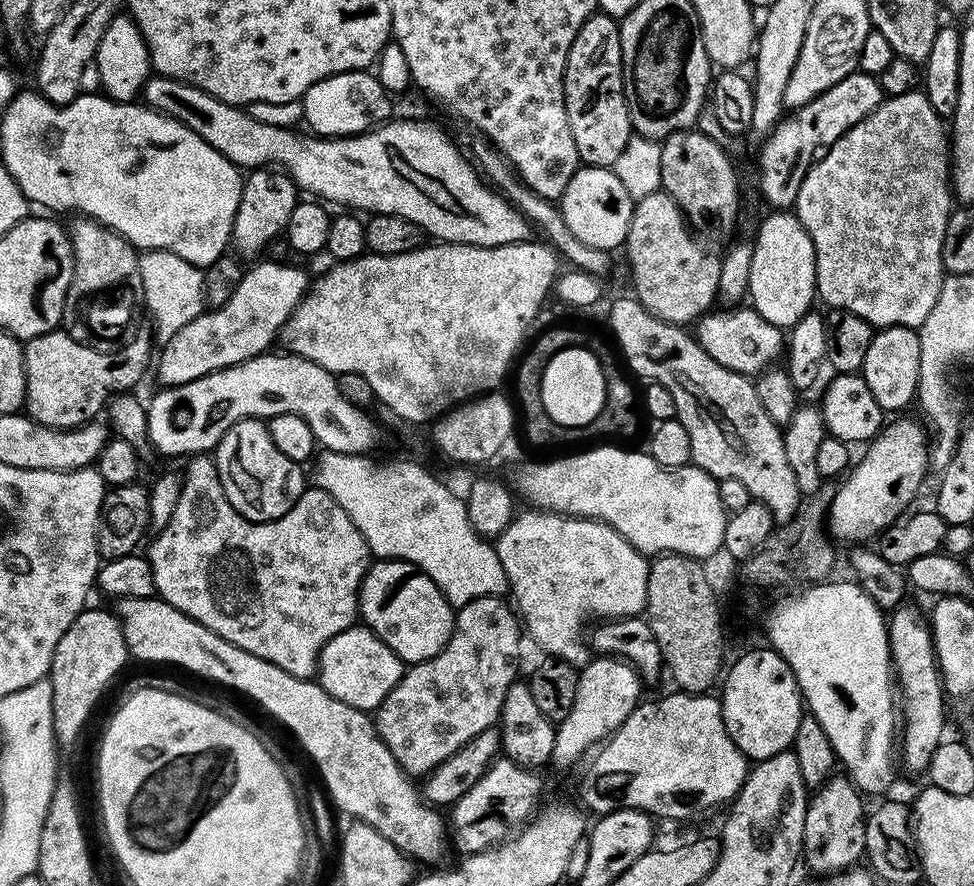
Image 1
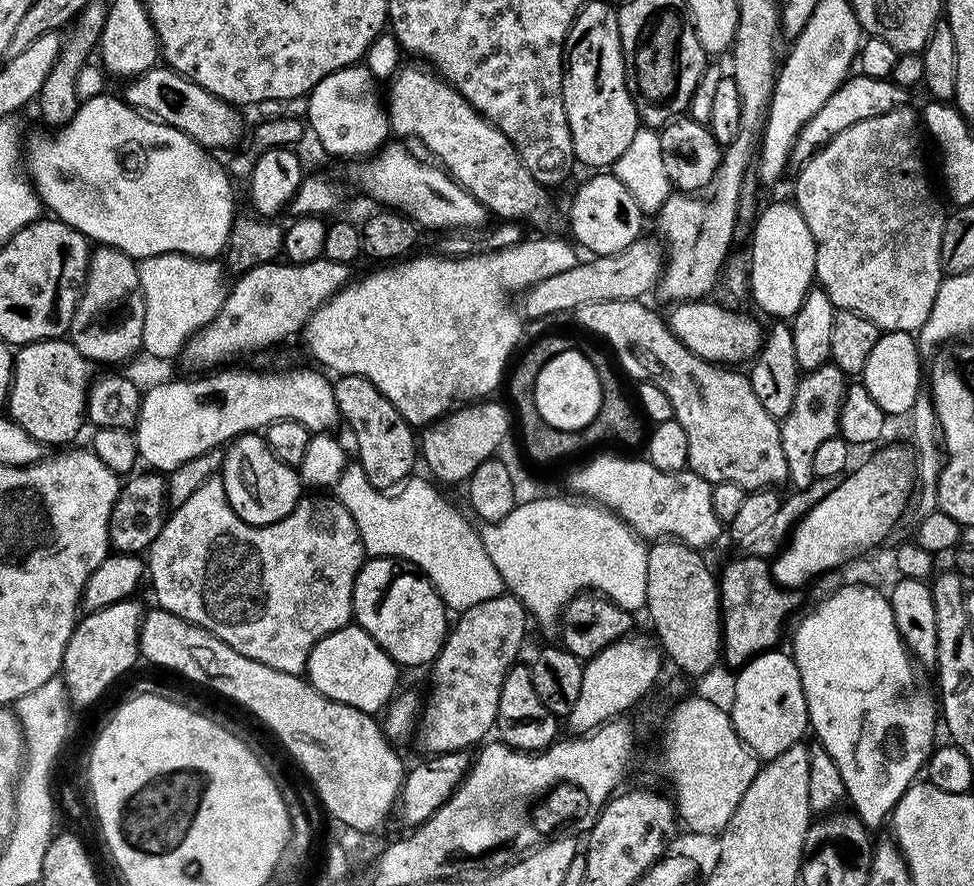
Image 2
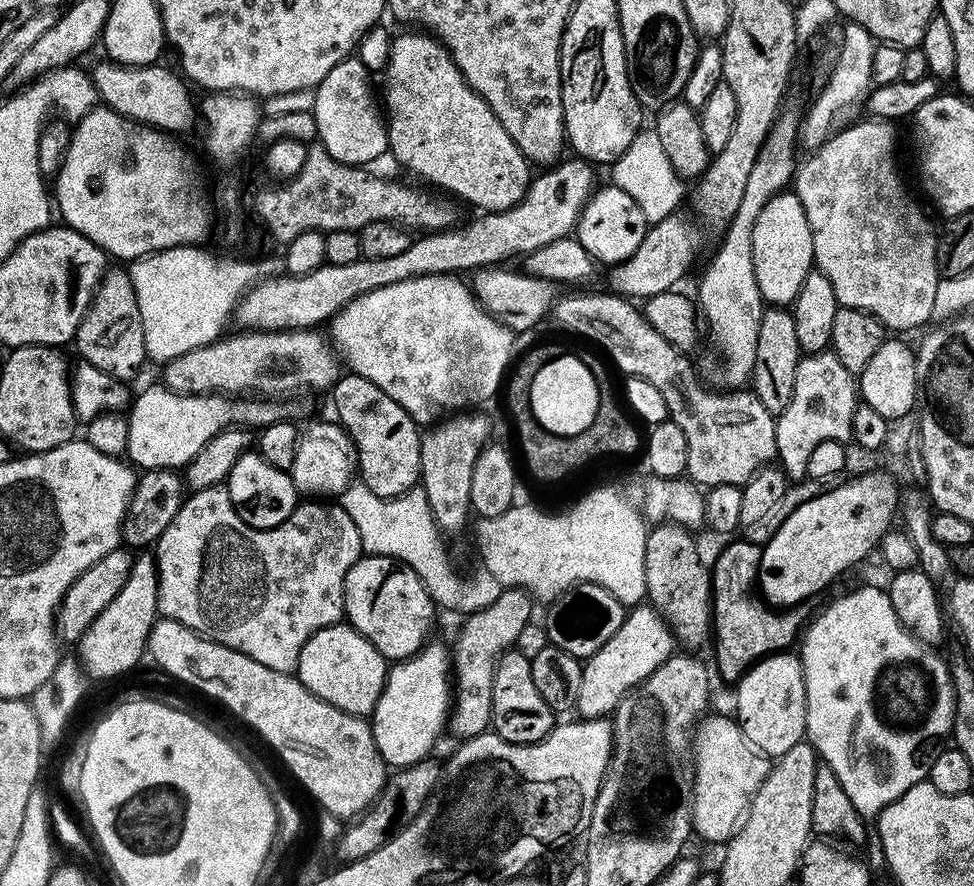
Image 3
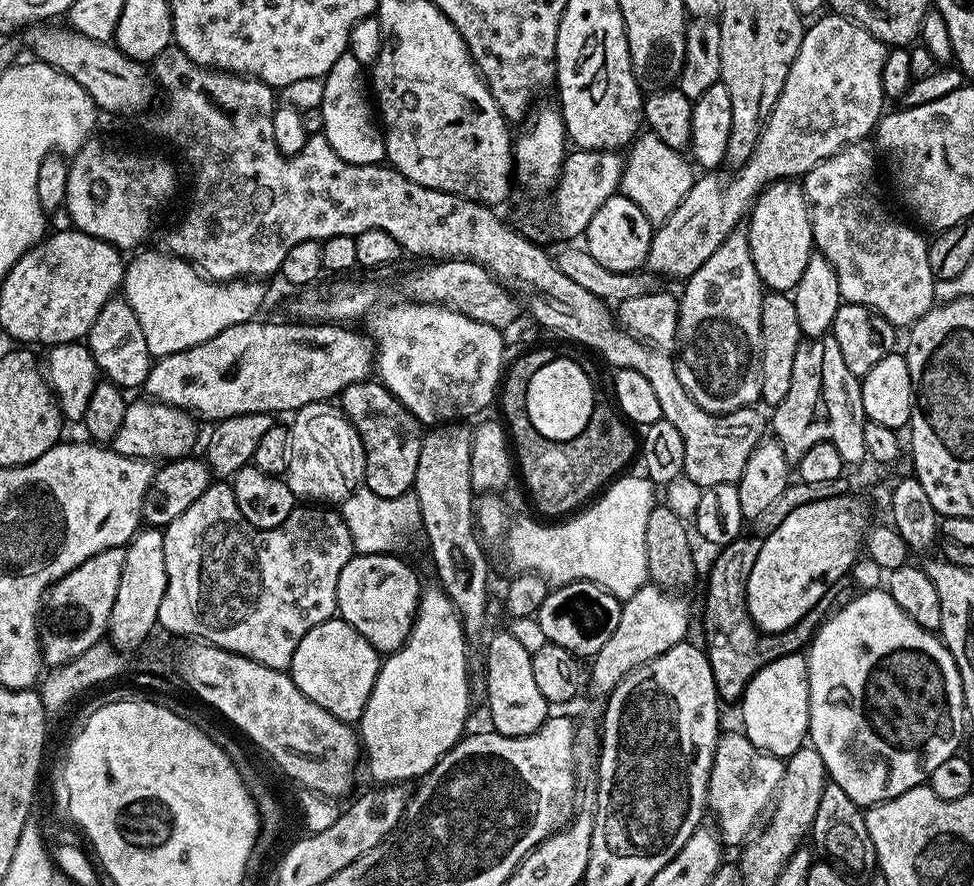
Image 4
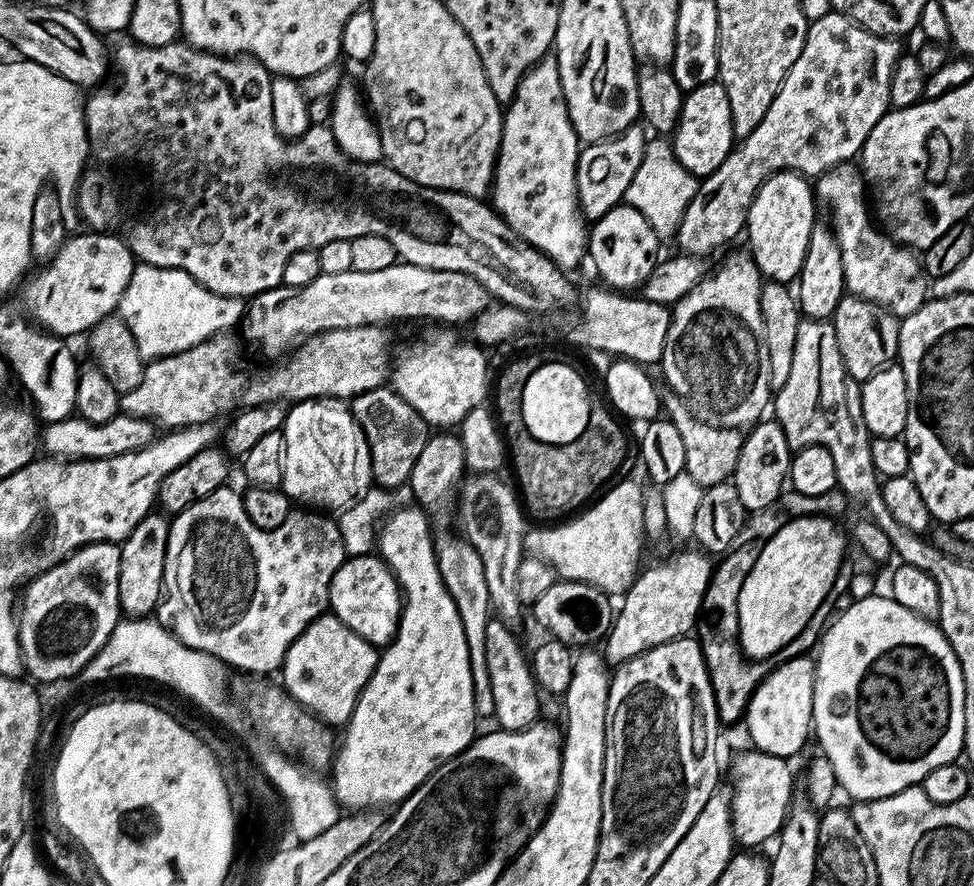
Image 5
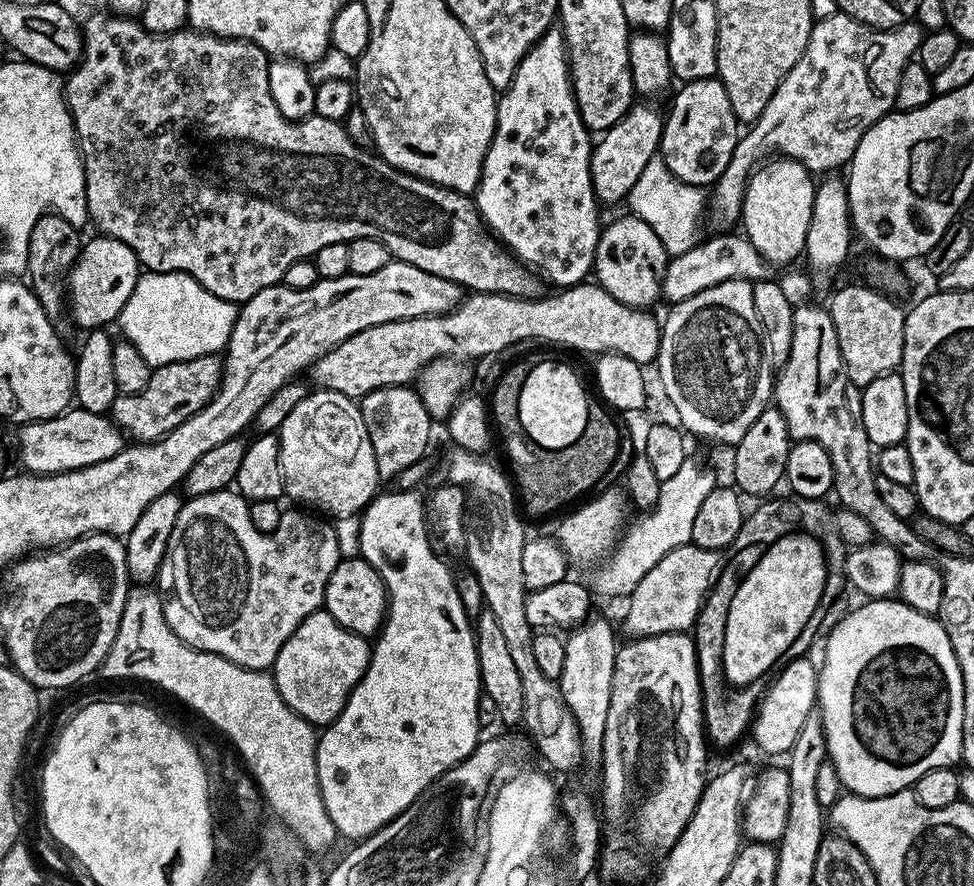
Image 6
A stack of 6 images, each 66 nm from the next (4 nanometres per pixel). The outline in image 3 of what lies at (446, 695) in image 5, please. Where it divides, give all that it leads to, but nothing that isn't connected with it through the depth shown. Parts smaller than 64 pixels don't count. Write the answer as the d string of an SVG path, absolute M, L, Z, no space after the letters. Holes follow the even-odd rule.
M429 642L409 660L393 663L370 717L374 742L385 765L399 770L429 759L436 739L449 727L453 703L454 684L450 679L447 647Z

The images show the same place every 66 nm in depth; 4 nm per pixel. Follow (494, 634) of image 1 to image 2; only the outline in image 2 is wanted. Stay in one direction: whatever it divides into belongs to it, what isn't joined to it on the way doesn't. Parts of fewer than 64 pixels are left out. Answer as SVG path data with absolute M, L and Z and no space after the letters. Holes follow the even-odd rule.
M511 594L478 602L478 606L463 609L457 616L444 639L444 649L430 665L432 681L414 732L428 754L471 749L471 744L479 745L483 736L495 729L502 682L517 663L524 631L530 625L522 602Z

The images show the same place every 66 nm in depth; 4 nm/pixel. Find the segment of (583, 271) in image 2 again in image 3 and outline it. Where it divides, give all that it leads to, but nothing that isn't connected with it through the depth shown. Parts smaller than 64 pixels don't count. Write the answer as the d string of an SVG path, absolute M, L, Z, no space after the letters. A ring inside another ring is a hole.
M681 214L662 218L662 222L651 225L642 238L642 246L634 250L629 260L622 261L611 269L613 293L625 298L647 298L663 292L673 291L676 284L692 268L696 255L700 252L700 232ZM504 266L478 268L471 273L470 287L476 303L484 307L499 324L506 325L514 334L528 332L544 315L553 311L558 299L557 285L535 274L507 272Z

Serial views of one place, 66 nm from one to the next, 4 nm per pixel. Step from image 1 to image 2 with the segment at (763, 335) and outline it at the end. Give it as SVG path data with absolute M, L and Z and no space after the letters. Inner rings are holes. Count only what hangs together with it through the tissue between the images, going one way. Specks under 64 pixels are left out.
M711 299L686 300L671 305L672 313L667 313L668 329L680 339L682 346L694 354L698 354L704 360L710 360L721 366L740 366L740 363L751 361L760 351L762 343L762 327L752 316L744 312L735 312L732 308L723 308L720 304L711 304Z

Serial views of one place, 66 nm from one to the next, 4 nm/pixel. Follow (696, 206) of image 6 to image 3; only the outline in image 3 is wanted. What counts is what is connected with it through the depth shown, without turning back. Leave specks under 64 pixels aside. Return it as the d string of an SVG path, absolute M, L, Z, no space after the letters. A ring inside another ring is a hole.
M642 130L630 142L630 146L611 165L611 183L617 188L626 190L634 202L638 202L638 210L647 218L649 225L662 222L662 218L673 215L684 196L685 181L670 166L670 158L662 154L662 142L658 142L658 134L654 130Z

